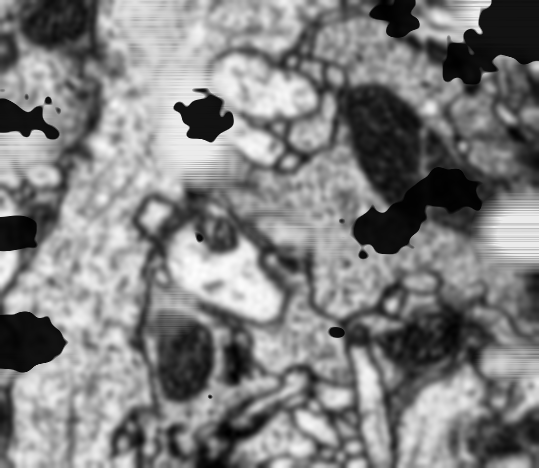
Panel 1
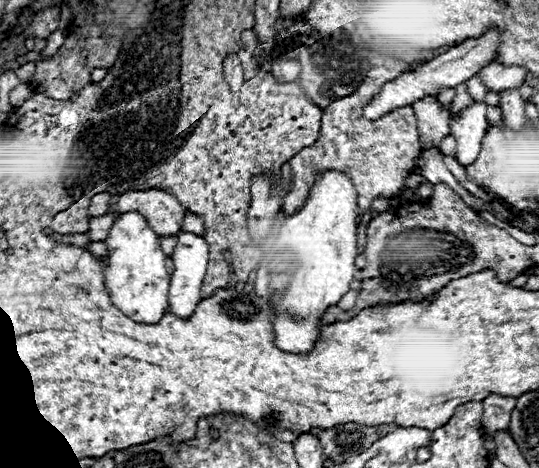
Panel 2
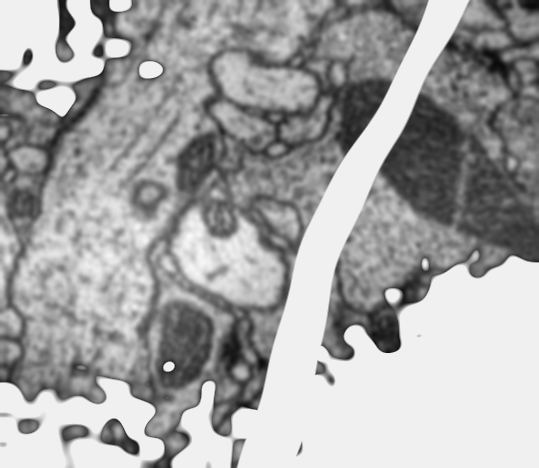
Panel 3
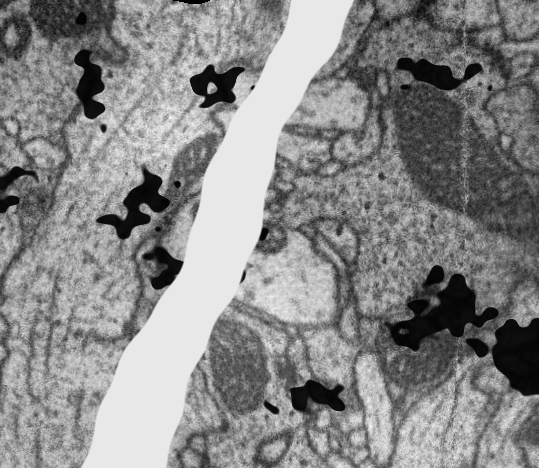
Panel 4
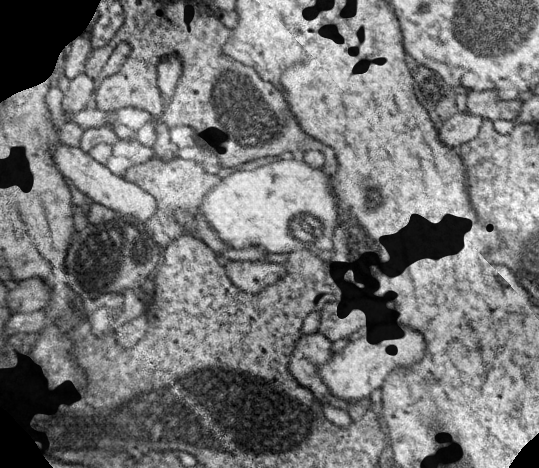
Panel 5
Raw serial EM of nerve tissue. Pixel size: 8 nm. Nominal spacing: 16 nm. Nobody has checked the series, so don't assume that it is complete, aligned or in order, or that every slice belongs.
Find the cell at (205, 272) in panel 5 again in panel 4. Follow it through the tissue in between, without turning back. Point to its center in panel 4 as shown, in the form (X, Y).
(434, 190)

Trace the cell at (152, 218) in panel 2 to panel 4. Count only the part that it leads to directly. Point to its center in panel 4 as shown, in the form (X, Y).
(351, 150)

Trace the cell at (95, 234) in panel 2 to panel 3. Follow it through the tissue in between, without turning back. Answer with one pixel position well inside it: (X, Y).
(319, 67)

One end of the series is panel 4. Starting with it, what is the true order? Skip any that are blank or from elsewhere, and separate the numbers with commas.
4, 5, 3, 1, 2

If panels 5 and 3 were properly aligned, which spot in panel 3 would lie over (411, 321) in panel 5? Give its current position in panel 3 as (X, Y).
(209, 83)

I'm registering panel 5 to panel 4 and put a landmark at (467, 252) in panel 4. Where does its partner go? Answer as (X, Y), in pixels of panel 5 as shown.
(145, 363)

